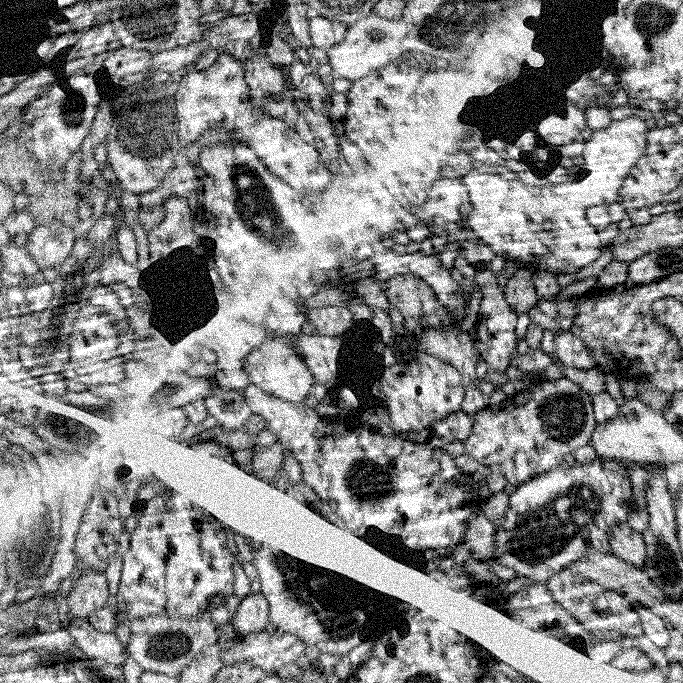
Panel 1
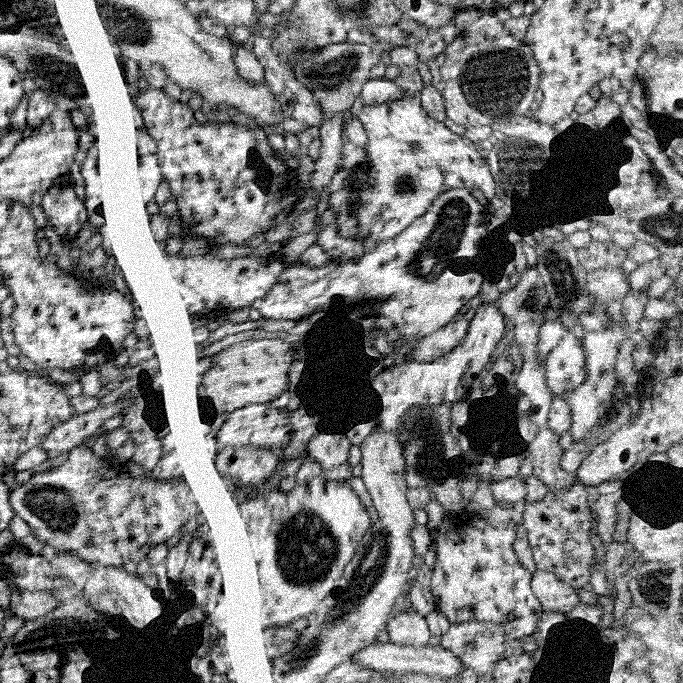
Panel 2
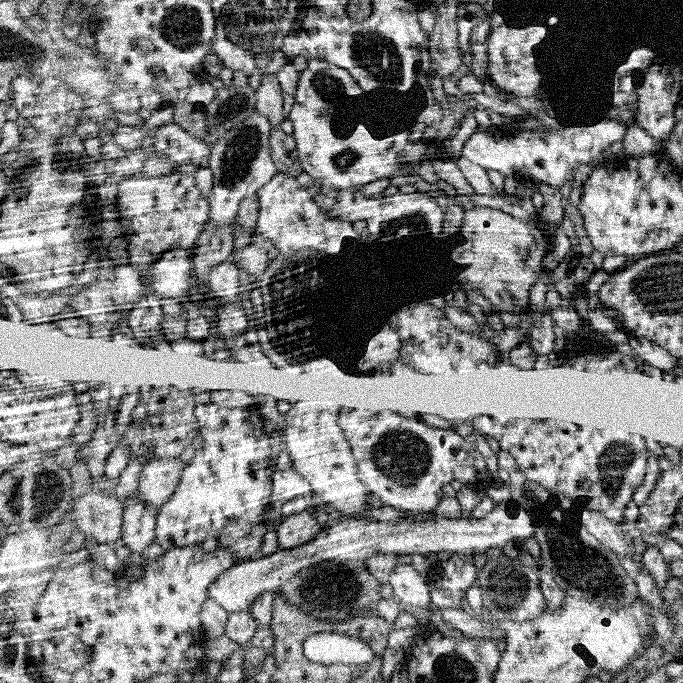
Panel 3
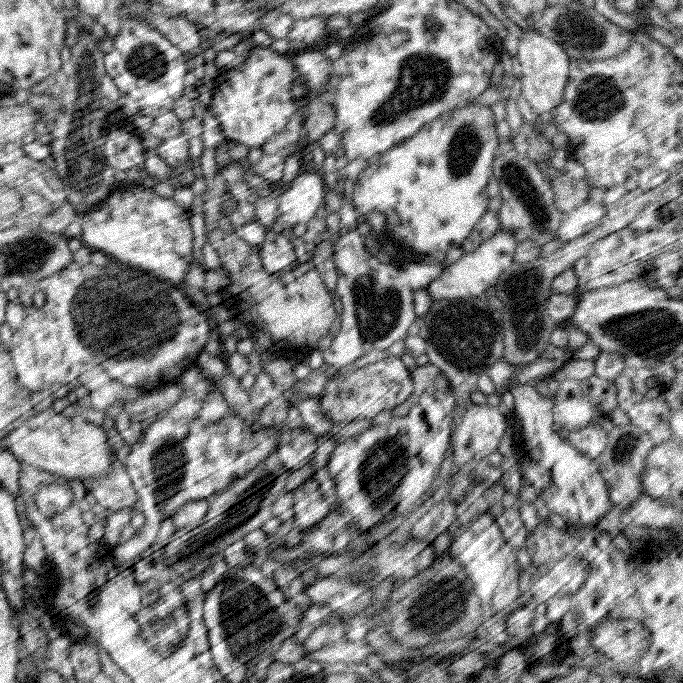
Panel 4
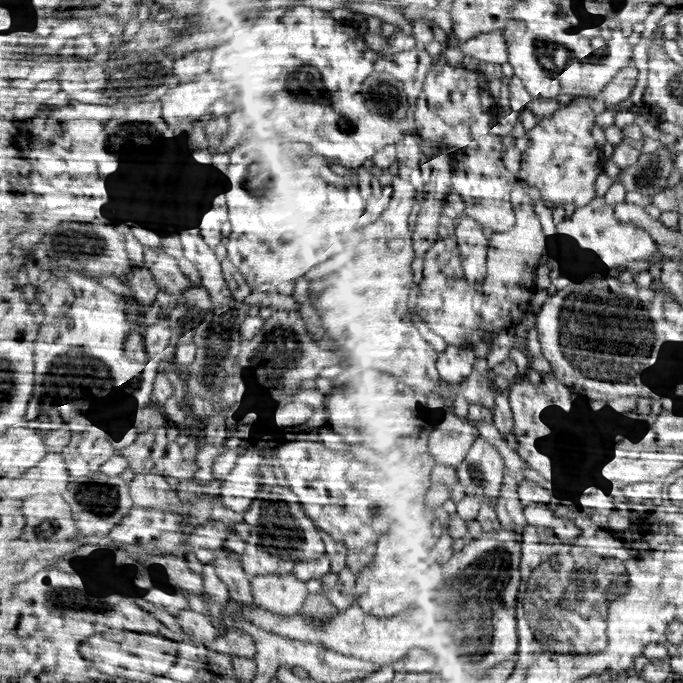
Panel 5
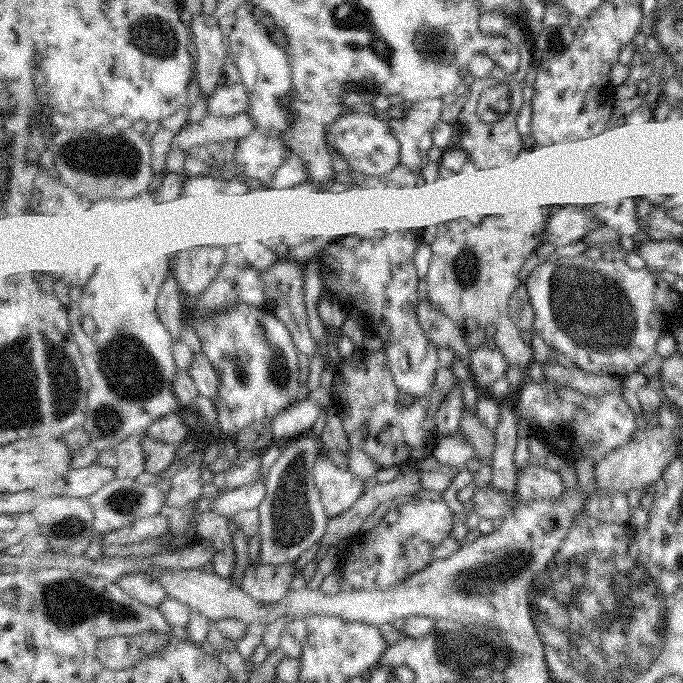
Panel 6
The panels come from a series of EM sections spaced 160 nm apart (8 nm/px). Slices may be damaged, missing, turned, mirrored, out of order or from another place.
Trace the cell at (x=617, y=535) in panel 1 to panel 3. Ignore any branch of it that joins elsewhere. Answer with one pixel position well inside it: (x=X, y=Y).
(x=598, y=525)

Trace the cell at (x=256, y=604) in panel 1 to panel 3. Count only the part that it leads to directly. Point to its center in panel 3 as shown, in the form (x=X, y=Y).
(x=301, y=530)

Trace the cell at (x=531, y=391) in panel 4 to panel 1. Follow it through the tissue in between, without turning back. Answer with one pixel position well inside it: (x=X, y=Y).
(x=179, y=555)

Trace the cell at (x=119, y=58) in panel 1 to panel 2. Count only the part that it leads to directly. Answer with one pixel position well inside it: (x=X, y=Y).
(x=570, y=34)

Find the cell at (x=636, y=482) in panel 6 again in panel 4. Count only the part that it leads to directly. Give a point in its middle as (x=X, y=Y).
(x=70, y=448)

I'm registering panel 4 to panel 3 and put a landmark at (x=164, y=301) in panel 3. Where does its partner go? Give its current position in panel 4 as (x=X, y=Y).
(x=602, y=334)

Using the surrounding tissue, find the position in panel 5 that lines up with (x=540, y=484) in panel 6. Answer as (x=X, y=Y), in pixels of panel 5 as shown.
(x=518, y=486)

